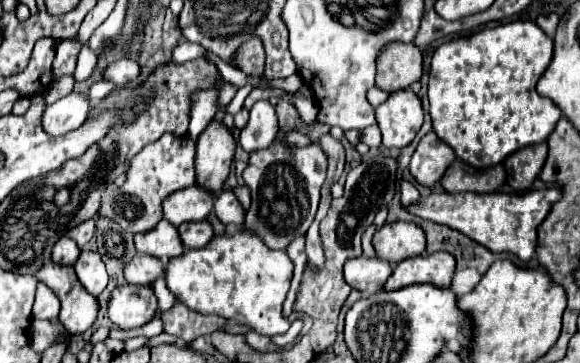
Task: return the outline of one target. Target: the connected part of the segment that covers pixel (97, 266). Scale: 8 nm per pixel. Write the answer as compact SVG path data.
M82 251L76 265L76 275L80 279L80 283L86 287L88 293L92 293L94 297L98 297L106 285L108 285L108 273L104 269L104 263L100 259L98 253L92 251Z

